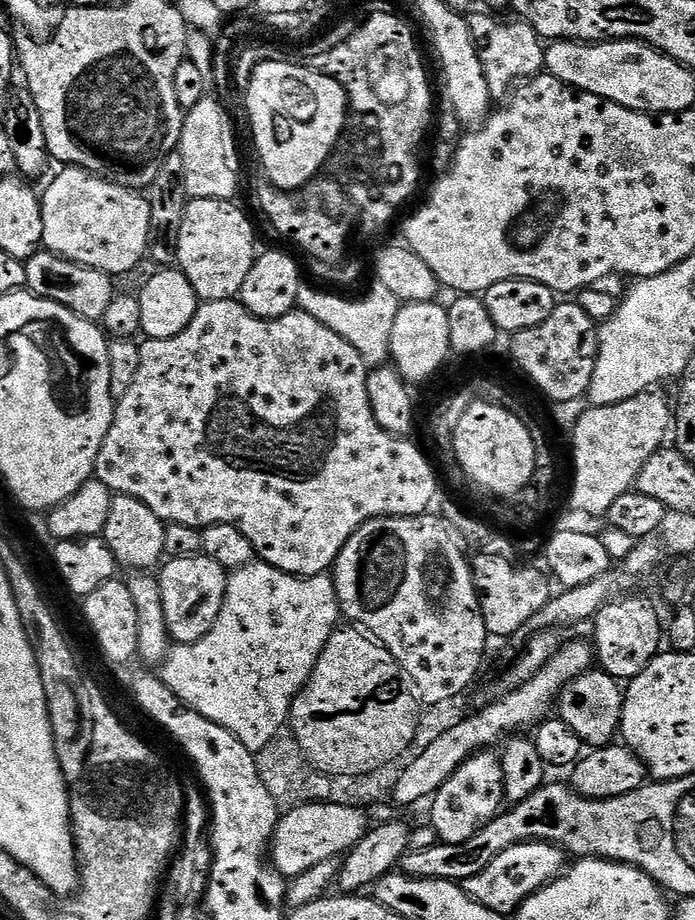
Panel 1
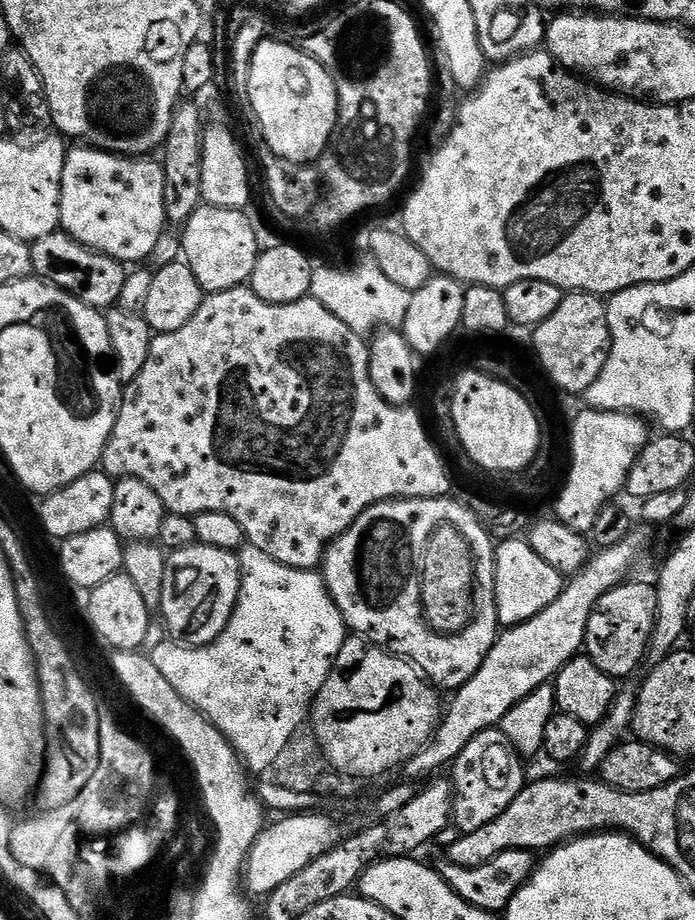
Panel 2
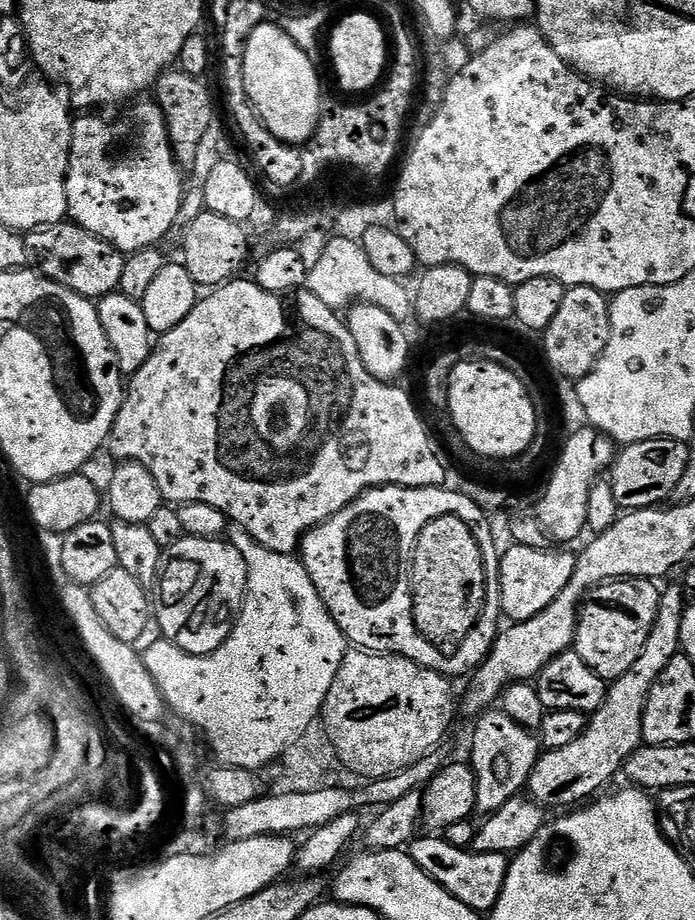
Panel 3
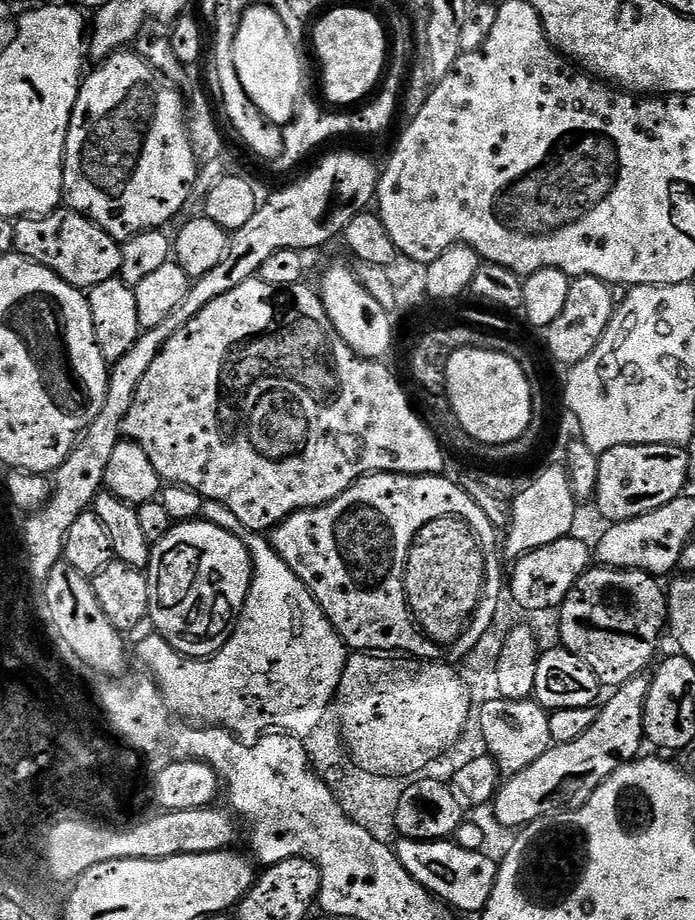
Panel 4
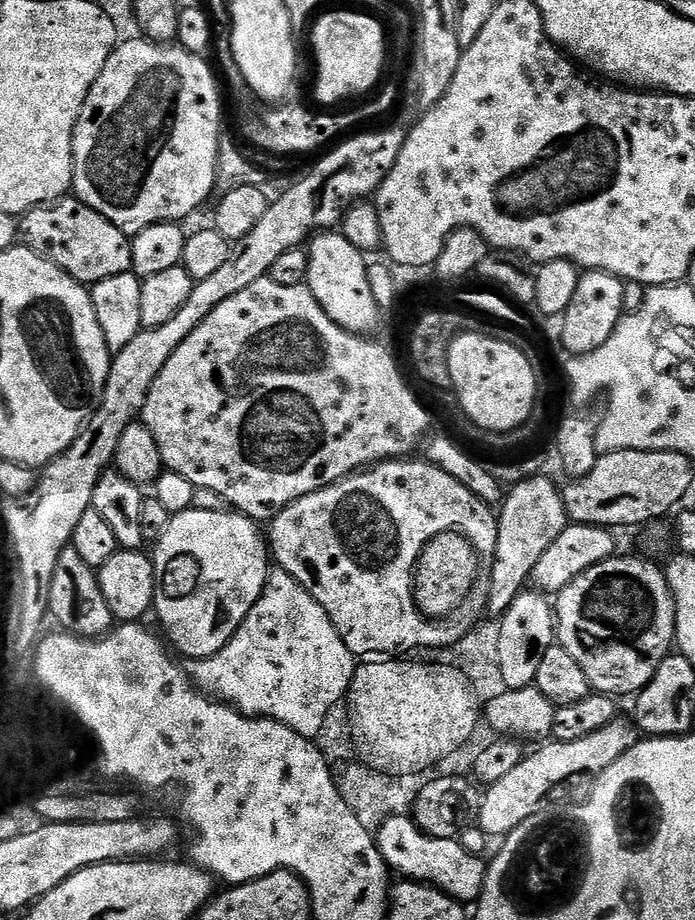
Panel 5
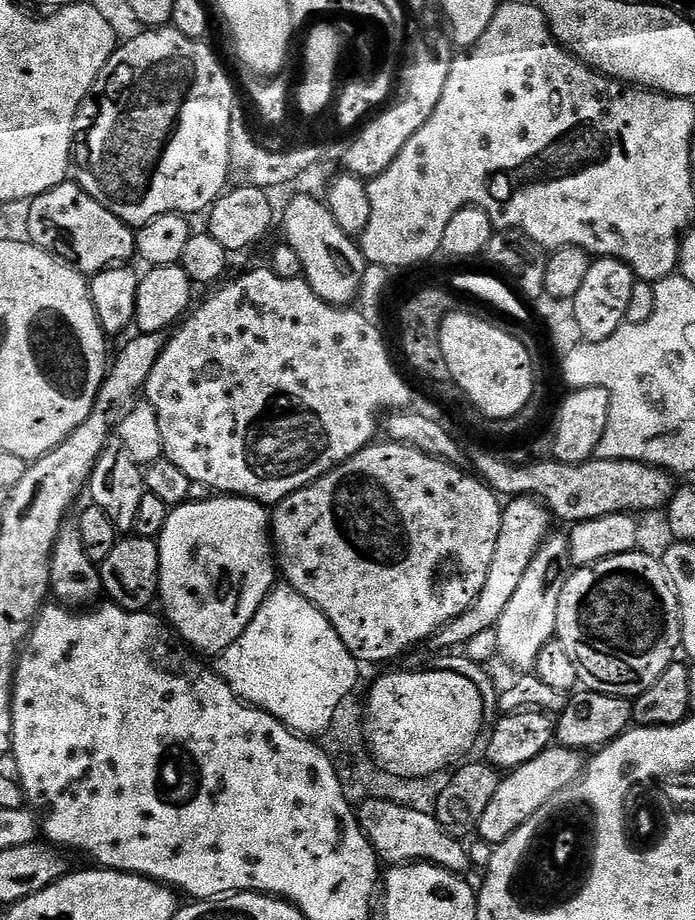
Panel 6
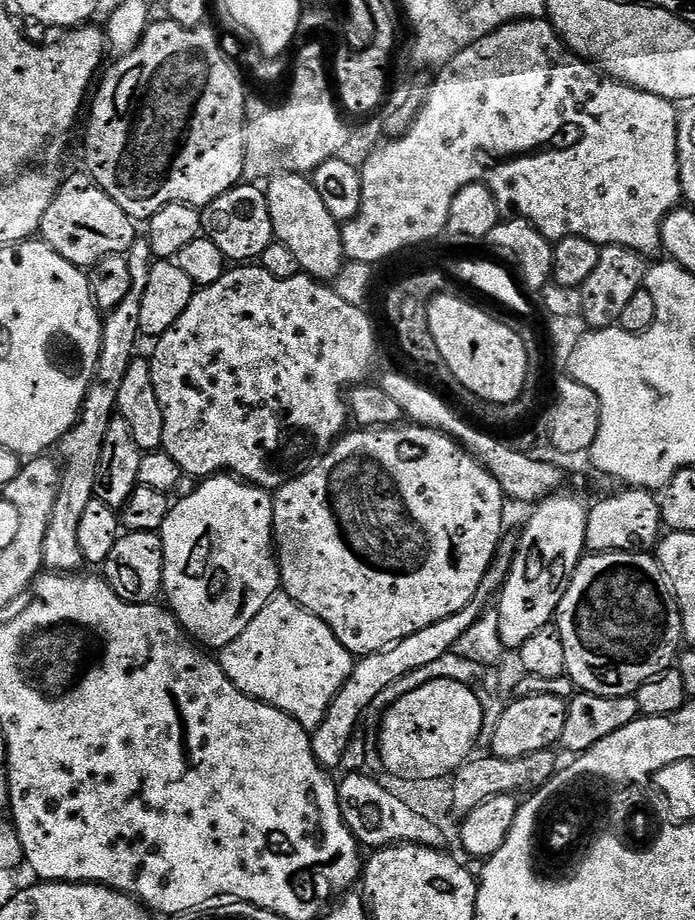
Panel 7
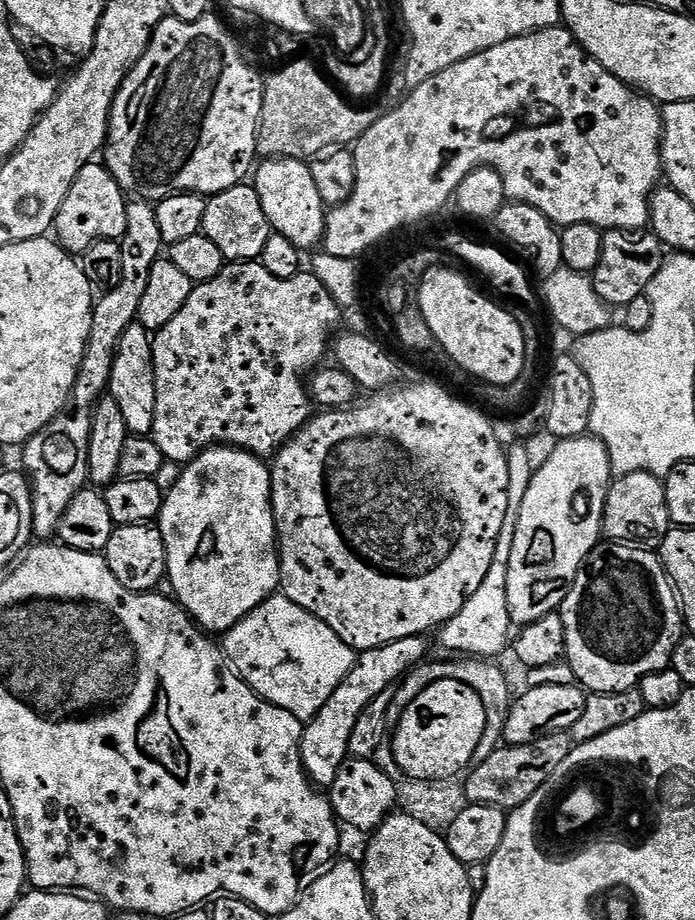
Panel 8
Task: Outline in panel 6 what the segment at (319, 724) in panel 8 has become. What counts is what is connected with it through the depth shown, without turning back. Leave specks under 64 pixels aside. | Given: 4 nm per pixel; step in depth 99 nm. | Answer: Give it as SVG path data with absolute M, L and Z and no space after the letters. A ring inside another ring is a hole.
M518 496L509 499L503 505L500 514L500 529L498 530L498 543L494 546L494 558L490 561L490 570L486 573L486 582L478 598L470 605L461 616L445 624L435 636L431 637L430 644L440 648L436 650L460 650L477 634L486 630L495 629L502 618L510 598L514 598L514 590L518 590L518 582L522 582L522 574L526 574L526 566L538 554L550 535L548 529L550 513L539 500L530 496Z

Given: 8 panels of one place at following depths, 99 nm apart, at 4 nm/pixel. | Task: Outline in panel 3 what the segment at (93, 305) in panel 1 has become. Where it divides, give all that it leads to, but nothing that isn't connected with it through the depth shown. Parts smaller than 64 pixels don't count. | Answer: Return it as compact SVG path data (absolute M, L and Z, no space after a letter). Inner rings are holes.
M61 222L48 228L38 228L24 236L24 245L27 267L66 286L74 294L85 296L87 300L98 302L120 287L125 253L118 251L110 242L90 234L90 230L82 230L82 226Z

